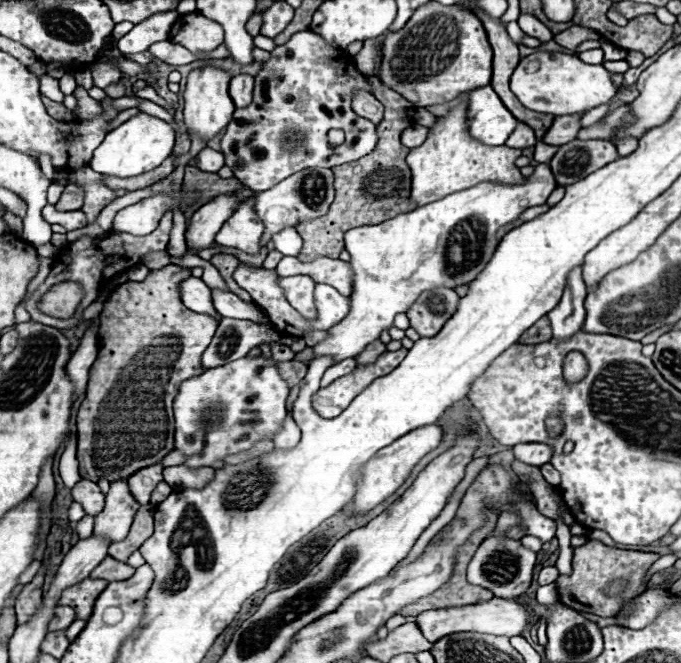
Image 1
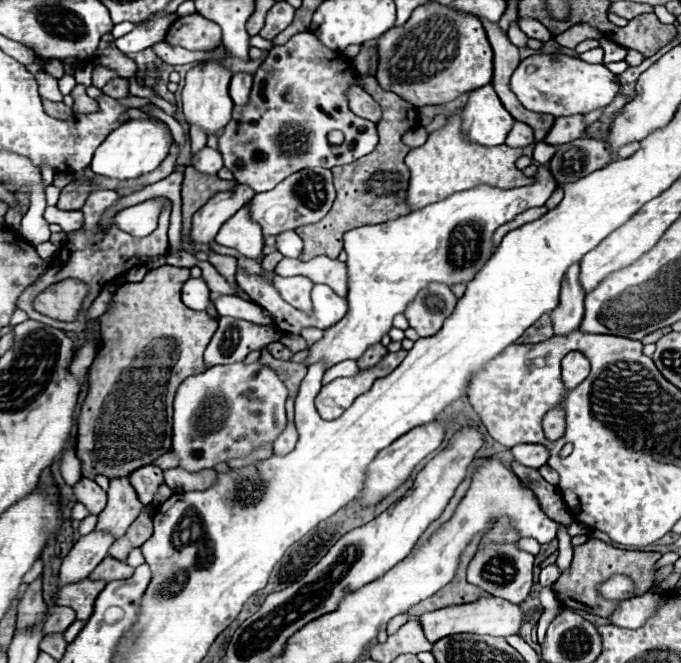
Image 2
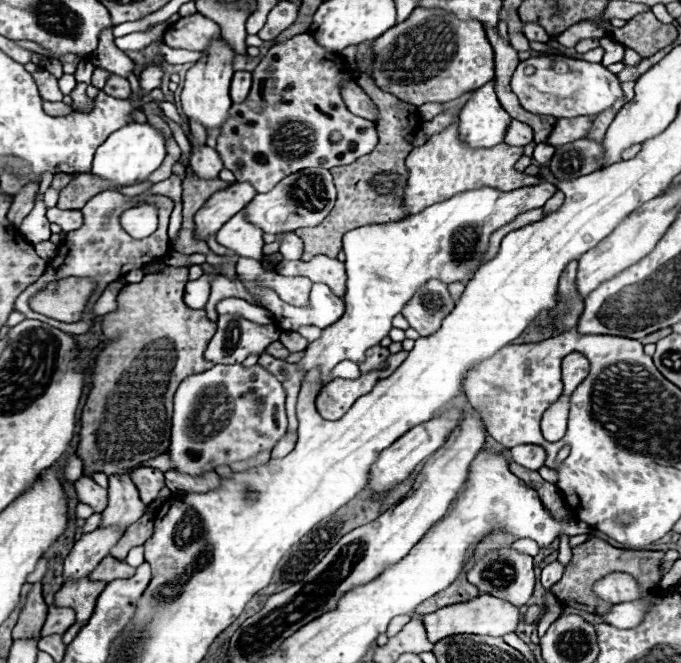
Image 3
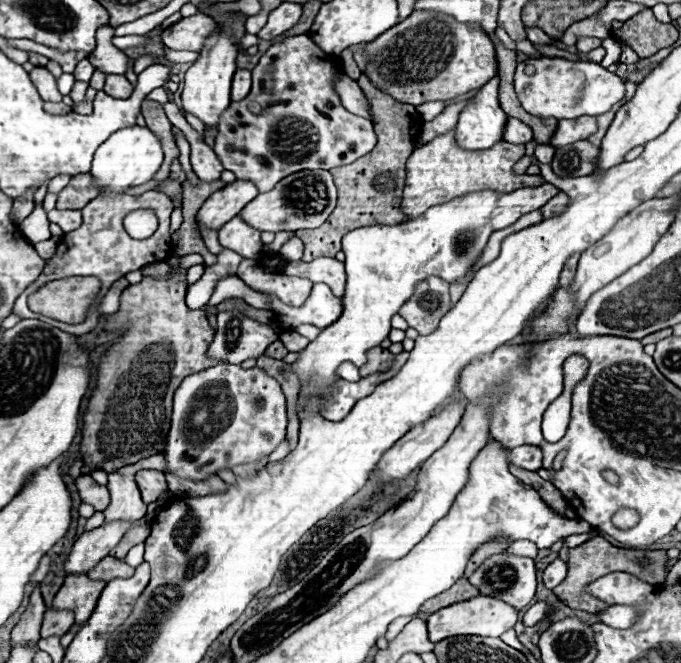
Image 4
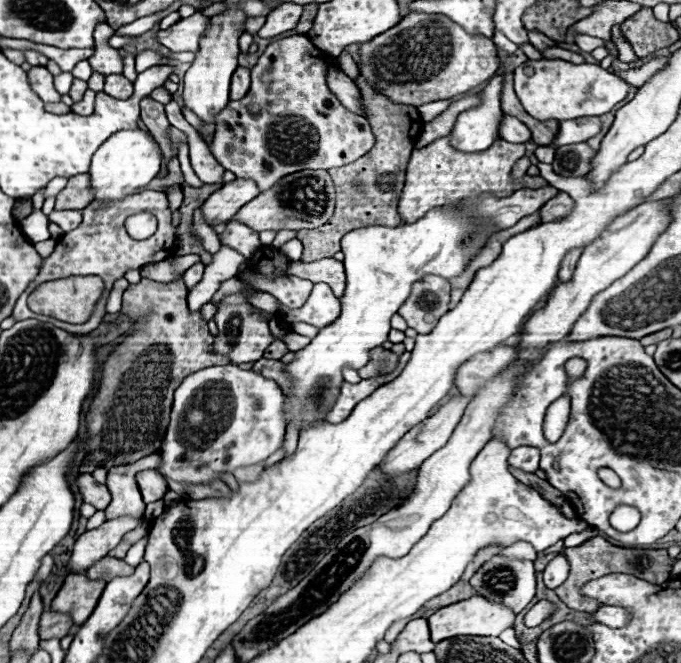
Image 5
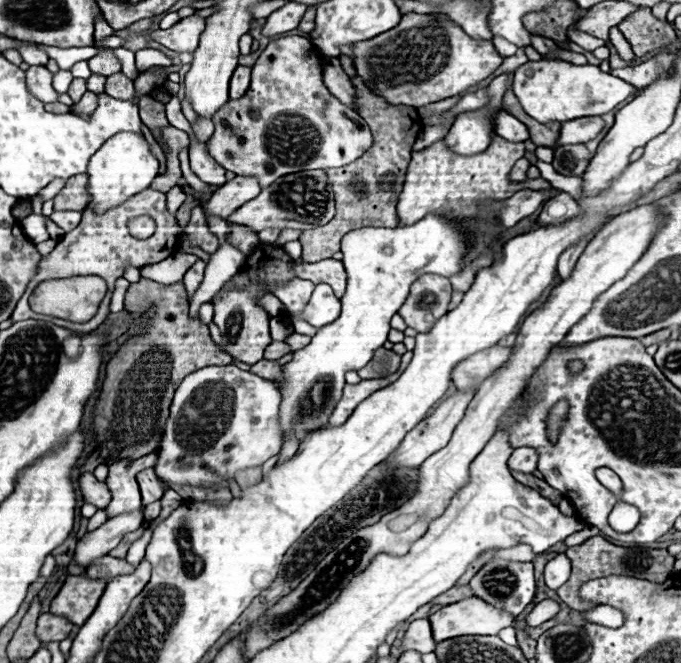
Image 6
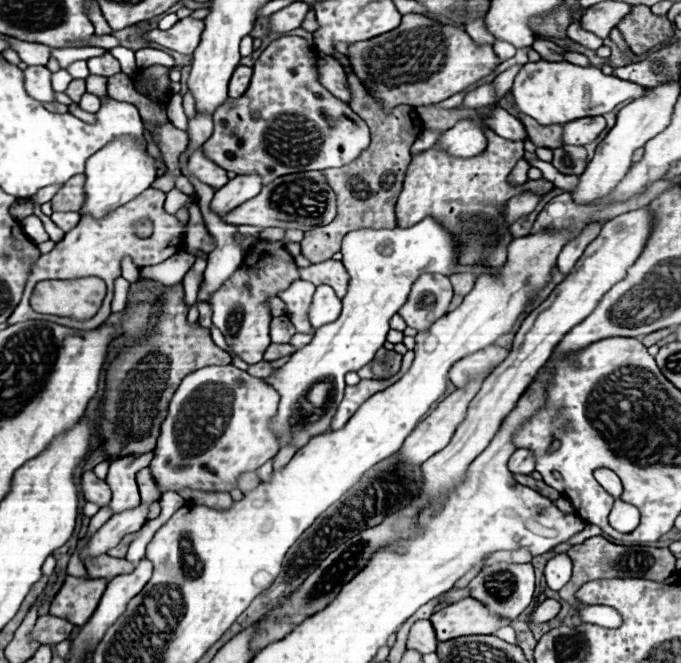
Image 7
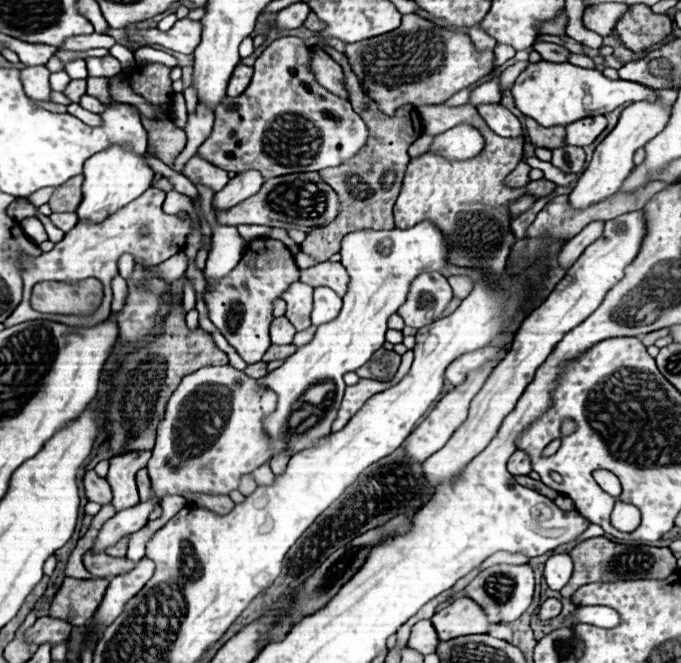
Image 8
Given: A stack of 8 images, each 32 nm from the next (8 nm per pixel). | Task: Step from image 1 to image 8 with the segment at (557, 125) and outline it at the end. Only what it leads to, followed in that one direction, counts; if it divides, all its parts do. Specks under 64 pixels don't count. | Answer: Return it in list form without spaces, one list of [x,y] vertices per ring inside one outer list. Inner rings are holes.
[[[604,116],[582,118],[582,120],[566,126],[566,144],[584,148],[598,138],[598,134],[606,128],[606,124],[608,122]]]

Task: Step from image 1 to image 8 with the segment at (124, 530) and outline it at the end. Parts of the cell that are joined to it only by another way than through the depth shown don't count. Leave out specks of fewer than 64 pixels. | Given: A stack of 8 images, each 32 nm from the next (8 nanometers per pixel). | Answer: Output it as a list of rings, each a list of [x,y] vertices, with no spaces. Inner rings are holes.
[[[132,452],[132,454],[120,454],[110,460],[110,470],[108,470],[108,484],[112,486],[112,506],[116,512],[126,510],[130,506],[138,504],[140,501],[136,472],[146,468],[150,460],[148,452]]]

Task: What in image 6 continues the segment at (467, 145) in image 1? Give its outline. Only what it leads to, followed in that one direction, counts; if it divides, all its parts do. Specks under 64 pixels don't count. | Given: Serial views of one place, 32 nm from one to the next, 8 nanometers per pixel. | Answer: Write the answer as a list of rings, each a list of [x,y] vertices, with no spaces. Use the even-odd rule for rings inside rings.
[[[492,136],[488,150],[474,154],[474,156],[460,156],[454,154],[444,140],[434,142],[432,146],[412,152],[412,160],[406,172],[404,190],[398,200],[398,218],[400,226],[408,226],[424,218],[424,214],[438,212],[438,214],[454,214],[462,218],[474,218],[480,214],[478,200],[494,198],[504,200],[518,190],[544,190],[550,188],[550,182],[544,178],[526,178],[522,182],[512,182],[508,178],[510,168],[516,160],[524,156],[524,144],[512,144],[504,138]]]

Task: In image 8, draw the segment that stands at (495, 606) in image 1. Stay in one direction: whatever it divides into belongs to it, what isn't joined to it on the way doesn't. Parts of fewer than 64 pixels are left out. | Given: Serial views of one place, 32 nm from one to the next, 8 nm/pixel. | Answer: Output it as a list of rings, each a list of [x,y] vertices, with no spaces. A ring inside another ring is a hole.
[[[470,598],[454,600],[448,608],[436,612],[432,616],[432,624],[442,642],[458,636],[488,634],[488,630],[496,626],[496,622],[486,618],[486,610],[482,610],[476,602],[470,602]]]

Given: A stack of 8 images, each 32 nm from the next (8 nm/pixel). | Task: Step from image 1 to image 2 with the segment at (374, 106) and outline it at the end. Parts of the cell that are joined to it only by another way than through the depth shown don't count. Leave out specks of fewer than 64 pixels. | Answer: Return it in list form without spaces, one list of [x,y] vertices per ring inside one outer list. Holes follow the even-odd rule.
[[[352,86],[348,90],[348,98],[350,98],[350,110],[360,118],[366,118],[370,122],[378,122],[382,118],[382,108],[378,106],[378,102],[374,102],[374,98],[370,98],[370,94],[366,94],[364,88]]]

